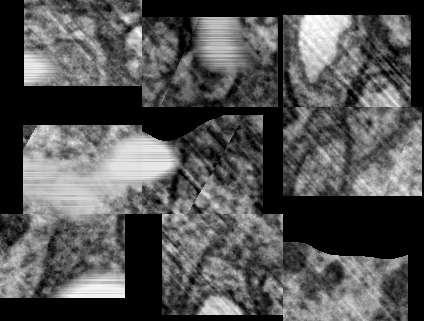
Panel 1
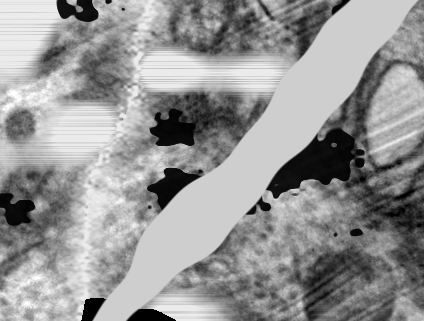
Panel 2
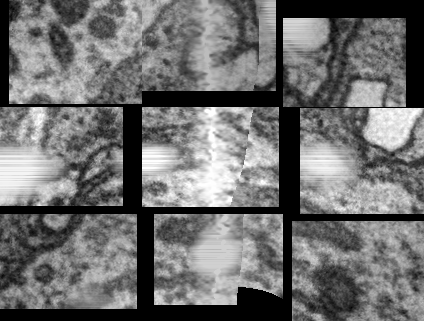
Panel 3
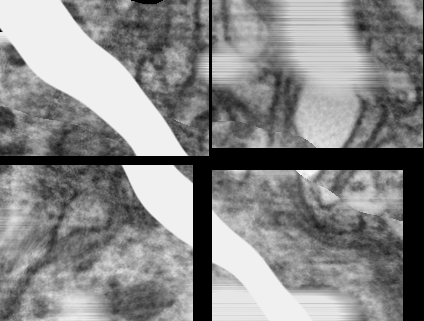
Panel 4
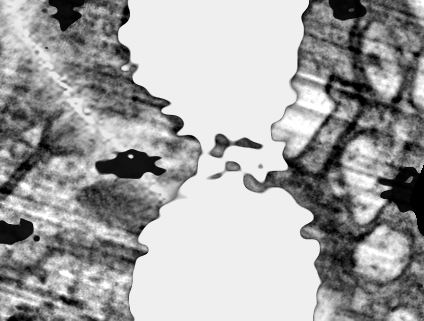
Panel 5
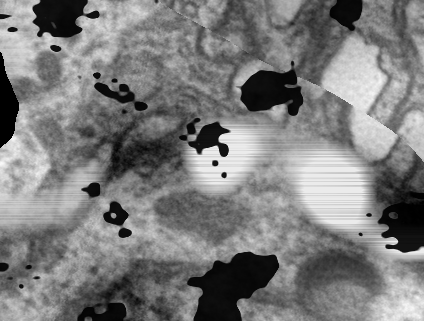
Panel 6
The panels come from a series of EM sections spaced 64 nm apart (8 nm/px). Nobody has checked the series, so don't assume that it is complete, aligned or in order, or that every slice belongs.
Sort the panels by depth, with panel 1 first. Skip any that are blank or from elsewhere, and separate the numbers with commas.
1, 2, 4, 6, 5, 3

